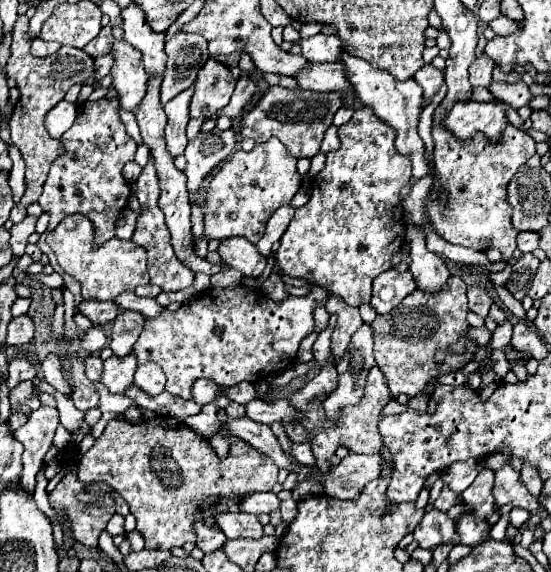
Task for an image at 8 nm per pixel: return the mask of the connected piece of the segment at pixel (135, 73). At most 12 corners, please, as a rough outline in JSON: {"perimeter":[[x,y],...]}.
{"perimeter":[[114,41],[110,75],[120,107],[132,111],[146,93],[140,53]]}

